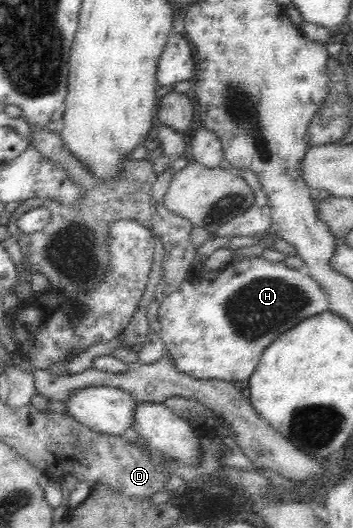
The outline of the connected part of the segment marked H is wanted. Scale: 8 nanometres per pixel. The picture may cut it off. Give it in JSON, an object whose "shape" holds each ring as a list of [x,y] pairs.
{"shape":[[[258,256],[237,263],[236,266],[227,264],[219,271],[218,278],[212,282],[206,281],[202,276],[184,282],[178,290],[164,298],[157,310],[161,326],[159,336],[164,342],[164,351],[182,374],[195,379],[245,383],[258,366],[264,350],[275,338],[296,326],[304,318],[326,312],[330,308],[326,290],[304,269],[292,270],[284,266],[282,261],[271,264]]]}

